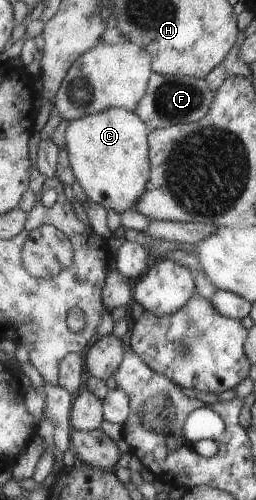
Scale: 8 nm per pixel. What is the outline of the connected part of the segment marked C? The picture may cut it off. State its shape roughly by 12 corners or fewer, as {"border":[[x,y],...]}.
{"border":[[118,107],[71,120],[74,178],[119,214],[149,182],[150,128]]}

